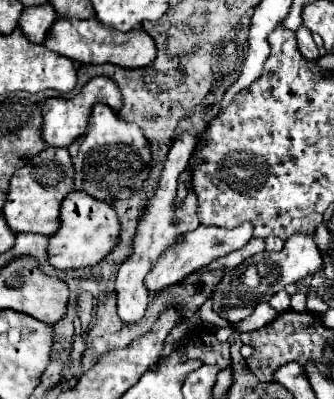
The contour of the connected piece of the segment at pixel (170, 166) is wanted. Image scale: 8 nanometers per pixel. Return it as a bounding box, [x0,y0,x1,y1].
[116,132,200,324]

